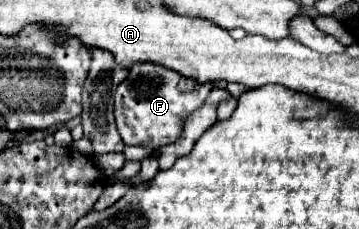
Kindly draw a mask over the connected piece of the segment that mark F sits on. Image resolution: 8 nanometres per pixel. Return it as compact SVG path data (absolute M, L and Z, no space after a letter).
M135 63L129 69L127 79L123 79L115 91L115 121L117 121L117 131L123 139L123 143L145 147L151 151L157 151L163 145L175 143L183 133L185 121L189 119L189 115L193 111L203 107L211 89L213 89L213 83L197 83L197 81L177 75L177 71L169 71L167 67L161 67L157 63Z

